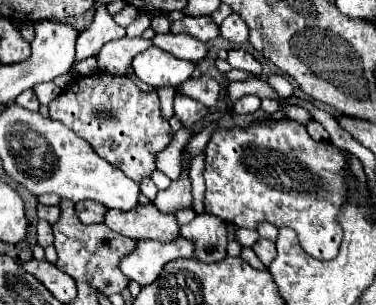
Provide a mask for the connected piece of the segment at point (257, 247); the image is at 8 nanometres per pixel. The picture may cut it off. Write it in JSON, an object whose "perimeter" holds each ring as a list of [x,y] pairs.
{"perimeter":[[[260,238],[254,246],[252,246],[252,250],[256,252],[256,256],[262,260],[262,264],[270,264],[274,258],[276,258],[276,246],[274,246],[274,242],[270,242],[270,240],[264,240],[264,238]]]}

